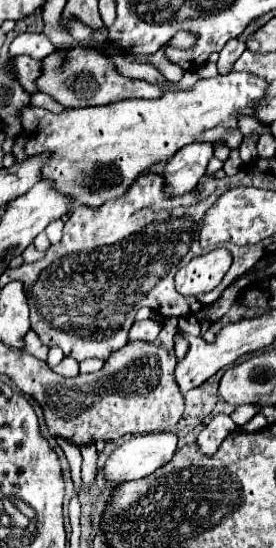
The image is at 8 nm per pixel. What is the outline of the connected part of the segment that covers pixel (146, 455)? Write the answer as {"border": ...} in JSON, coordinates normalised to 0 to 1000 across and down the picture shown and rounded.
{"border":[[[620,788],[518,792],[453,803],[380,843],[380,876],[453,883],[525,872],[605,847],[641,821],[641,796]]]}

